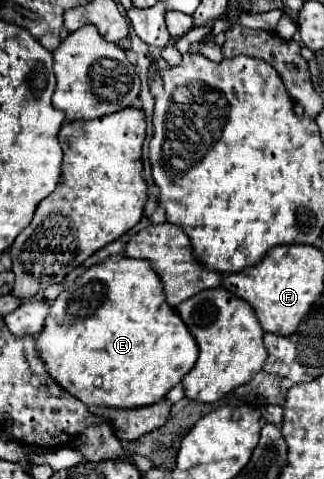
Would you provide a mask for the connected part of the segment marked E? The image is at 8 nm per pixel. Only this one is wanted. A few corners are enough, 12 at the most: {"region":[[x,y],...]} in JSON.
{"region":[[147,260],[59,294],[37,350],[87,406],[163,400],[195,338]]}

